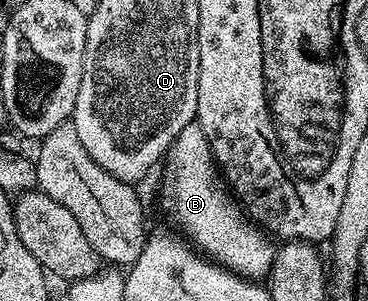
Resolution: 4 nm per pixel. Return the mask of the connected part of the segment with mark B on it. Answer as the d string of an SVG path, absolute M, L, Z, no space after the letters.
M194 123L179 131L173 144L169 146L168 154L163 161L164 165L165 182L161 185L161 205L169 212L170 219L186 233L184 236L188 244L198 254L208 257L212 264L222 265L226 271L238 273L242 279L260 282L261 277L268 278L277 253L275 245L272 245L274 242L270 240L264 229L250 220L245 210L235 200L217 160L213 157L213 147L207 143L207 135L203 135L201 125Z

